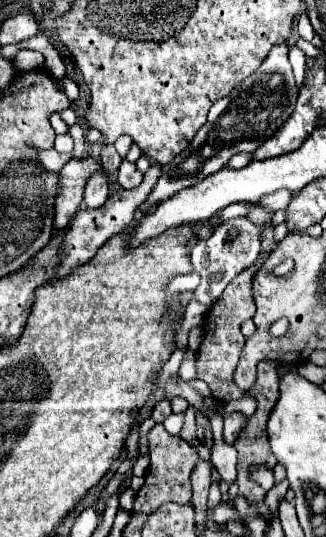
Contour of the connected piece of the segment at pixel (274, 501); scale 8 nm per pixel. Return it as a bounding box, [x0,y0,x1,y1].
[265,479,289,515]

